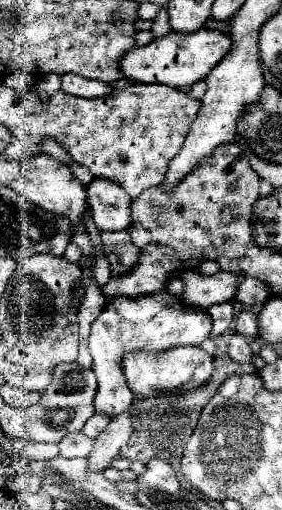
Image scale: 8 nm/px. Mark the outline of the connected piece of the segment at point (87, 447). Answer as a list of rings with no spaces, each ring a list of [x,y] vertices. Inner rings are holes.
[[[83,428],[79,432],[68,433],[66,436],[69,436],[69,458],[67,460],[73,460],[73,454],[81,454],[77,458],[83,458],[87,462],[95,450],[97,438],[89,438],[87,434],[83,434]],[[75,434],[81,434],[81,436],[75,436]]]

